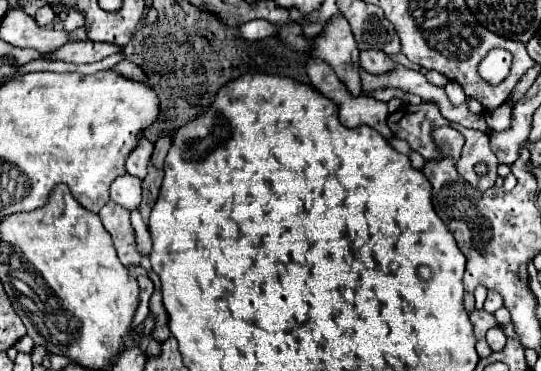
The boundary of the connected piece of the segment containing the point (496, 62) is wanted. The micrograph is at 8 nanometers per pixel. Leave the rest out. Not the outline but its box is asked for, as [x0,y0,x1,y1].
[479,50,511,84]

